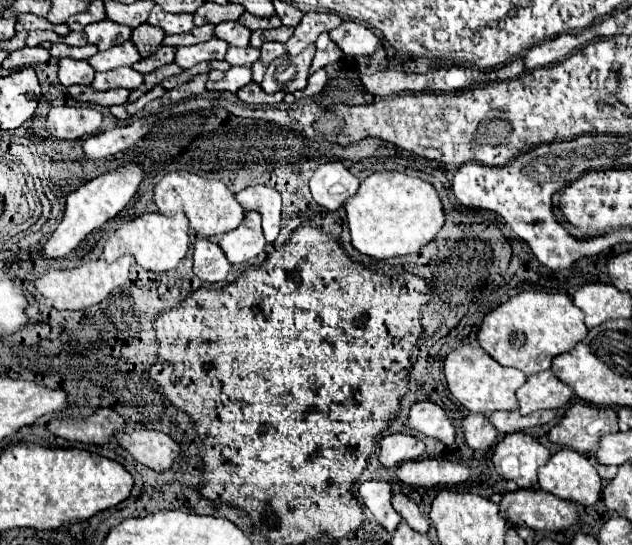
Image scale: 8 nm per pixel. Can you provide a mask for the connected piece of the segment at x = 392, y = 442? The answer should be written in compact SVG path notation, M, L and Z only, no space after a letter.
M395 433L381 439L381 453L379 461L385 467L397 467L405 461L415 461L423 457L425 443L413 435L407 433Z

